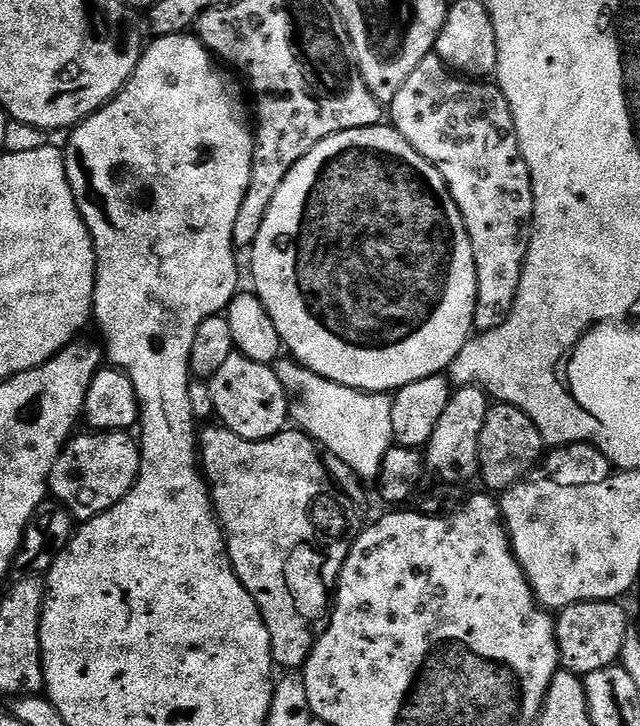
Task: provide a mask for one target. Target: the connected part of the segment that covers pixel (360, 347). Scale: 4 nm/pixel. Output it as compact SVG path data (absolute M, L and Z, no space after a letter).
M391 126L359 128L346 130L318 142L306 158L299 160L286 174L266 218L258 238L252 243L252 276L256 279L255 295L260 297L262 306L274 318L274 327L278 329L280 343L288 348L293 357L305 368L316 372L322 378L338 382L347 388L359 388L362 392L395 393L410 382L447 373L448 367L458 358L462 346L466 346L474 329L474 310L478 298L478 274L474 266L474 250L470 246L470 234L466 234L466 222L454 202L448 189L448 183L438 174L438 170L402 134Z

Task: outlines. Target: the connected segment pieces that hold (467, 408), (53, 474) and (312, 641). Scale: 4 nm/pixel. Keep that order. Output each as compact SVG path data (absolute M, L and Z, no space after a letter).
M460 386L453 391L424 452L424 462L431 475L433 472L444 484L464 484L467 480L477 479L480 470L482 422L486 422L489 407L490 397L479 386Z
M95 430L85 431L85 436L76 434L65 444L60 456L54 462L54 470L50 470L48 479L48 491L51 499L61 504L72 515L73 521L83 522L92 520L98 514L109 512L136 484L140 476L140 446L135 439L132 440L127 431L117 430L114 432L98 432Z
M215 426L199 433L198 451L200 454L200 463L204 473L204 479L208 482L208 490L212 493L212 507L216 509L216 518L220 522L220 529L223 530L226 537L226 551L232 569L238 574L242 586L254 598L258 610L262 614L262 622L266 622L266 630L270 634L270 646L272 647L273 665L282 666L284 670L300 670L310 658L314 646L320 641L320 636L328 629L330 619L330 590L335 589L337 580L340 579L340 571L350 554L352 544L362 531L362 523L356 517L356 508L348 501L348 496L344 492L339 492L332 485L332 480L328 477L328 472L324 469L325 457L321 449L311 436L299 430L285 430L268 440L247 440L238 438L229 428Z

